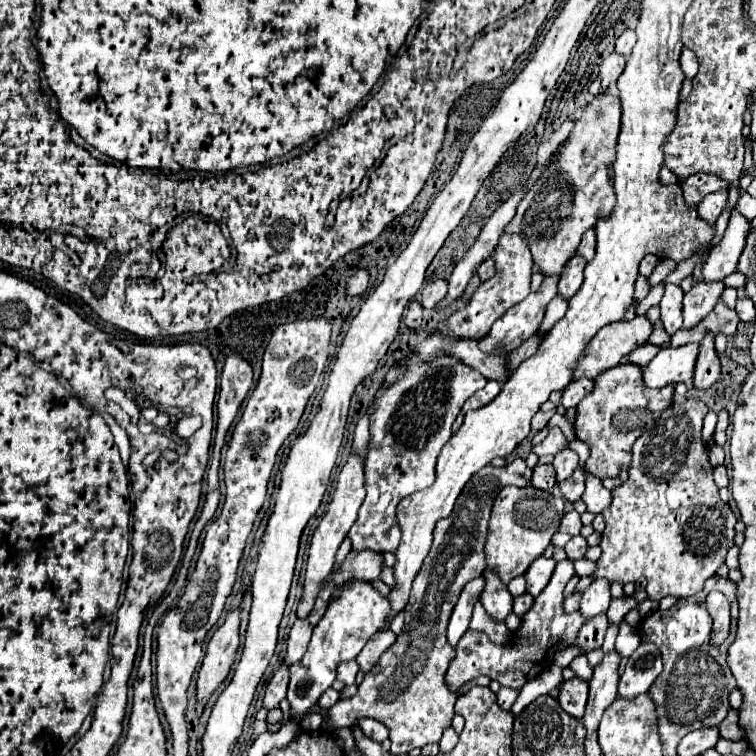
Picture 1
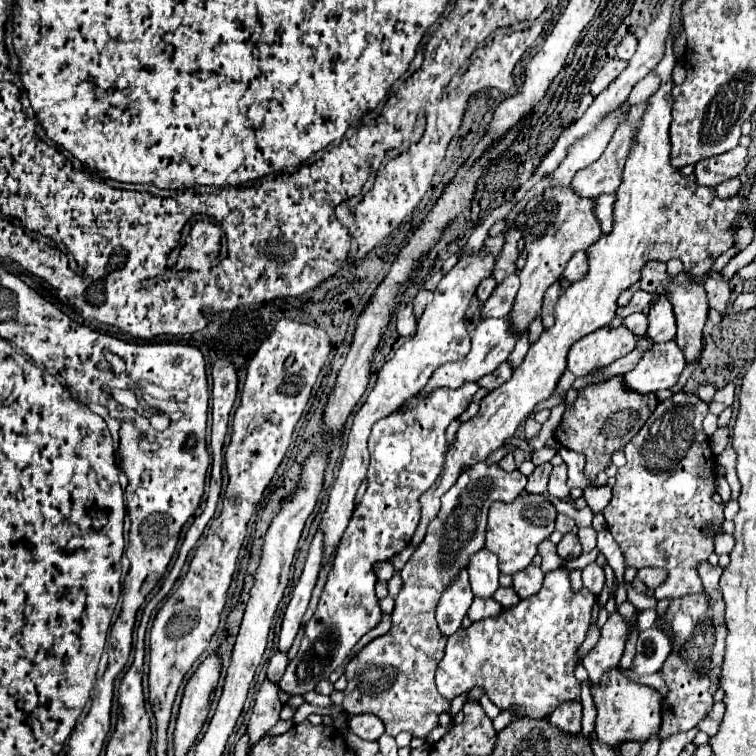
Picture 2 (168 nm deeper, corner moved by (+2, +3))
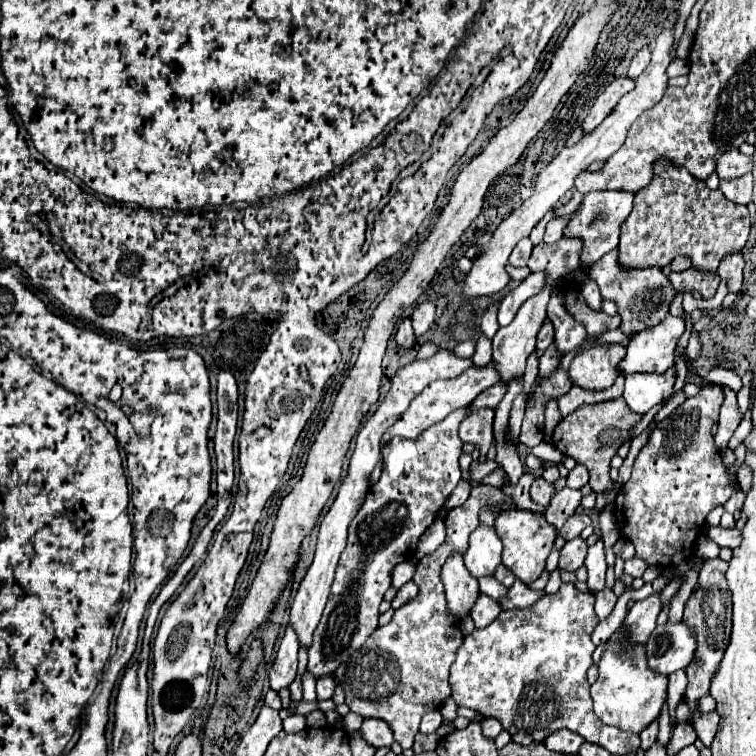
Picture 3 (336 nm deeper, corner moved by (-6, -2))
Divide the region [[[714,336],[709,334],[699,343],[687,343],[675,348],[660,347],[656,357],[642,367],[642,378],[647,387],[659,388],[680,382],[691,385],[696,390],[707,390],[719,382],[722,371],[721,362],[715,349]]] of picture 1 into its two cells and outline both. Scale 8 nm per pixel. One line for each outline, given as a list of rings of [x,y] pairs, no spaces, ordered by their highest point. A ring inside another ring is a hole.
[[[709,334],[707,338],[699,342],[700,353],[696,360],[696,367],[691,387],[696,390],[707,390],[719,382],[722,371],[721,362],[715,349],[714,336]]]
[[[687,343],[675,348],[660,347],[656,357],[642,367],[644,383],[651,388],[680,382],[692,385],[699,353],[699,343]]]

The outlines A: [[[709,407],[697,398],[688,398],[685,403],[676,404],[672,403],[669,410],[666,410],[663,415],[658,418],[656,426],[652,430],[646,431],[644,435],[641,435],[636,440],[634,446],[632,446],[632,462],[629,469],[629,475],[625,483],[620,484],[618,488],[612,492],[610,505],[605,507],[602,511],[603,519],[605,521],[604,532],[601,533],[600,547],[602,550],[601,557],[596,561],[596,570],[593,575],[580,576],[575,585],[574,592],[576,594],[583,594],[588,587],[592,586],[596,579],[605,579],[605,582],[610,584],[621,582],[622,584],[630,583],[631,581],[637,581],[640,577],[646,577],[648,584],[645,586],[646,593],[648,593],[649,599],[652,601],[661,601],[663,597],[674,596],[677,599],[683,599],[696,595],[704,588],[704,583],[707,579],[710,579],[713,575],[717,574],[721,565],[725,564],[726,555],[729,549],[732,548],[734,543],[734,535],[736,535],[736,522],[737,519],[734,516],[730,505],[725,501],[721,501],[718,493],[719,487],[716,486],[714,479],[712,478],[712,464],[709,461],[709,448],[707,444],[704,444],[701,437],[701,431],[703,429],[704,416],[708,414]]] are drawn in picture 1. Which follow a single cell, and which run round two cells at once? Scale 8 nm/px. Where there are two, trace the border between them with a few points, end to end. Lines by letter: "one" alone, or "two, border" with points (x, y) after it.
A: one

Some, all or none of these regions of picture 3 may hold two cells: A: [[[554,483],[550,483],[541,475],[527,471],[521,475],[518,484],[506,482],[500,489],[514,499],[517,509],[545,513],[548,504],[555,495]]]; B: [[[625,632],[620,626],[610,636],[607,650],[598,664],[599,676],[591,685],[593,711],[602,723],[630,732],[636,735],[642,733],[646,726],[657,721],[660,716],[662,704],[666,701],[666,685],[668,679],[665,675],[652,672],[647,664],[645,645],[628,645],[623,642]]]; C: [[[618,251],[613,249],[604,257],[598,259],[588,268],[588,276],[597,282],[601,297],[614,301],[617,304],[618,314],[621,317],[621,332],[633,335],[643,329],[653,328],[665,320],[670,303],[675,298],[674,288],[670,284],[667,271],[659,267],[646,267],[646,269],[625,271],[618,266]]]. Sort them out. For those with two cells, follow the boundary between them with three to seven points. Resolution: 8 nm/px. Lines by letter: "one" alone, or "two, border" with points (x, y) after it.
A: two, border (537, 474), (530, 485), (529, 496), (534, 502), (546, 506)
B: one
C: one

